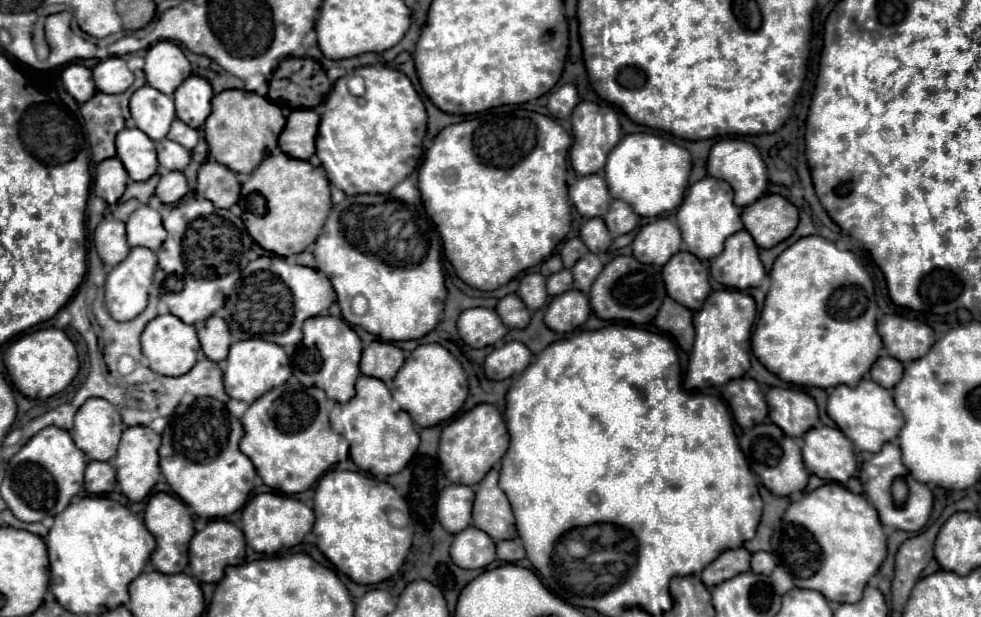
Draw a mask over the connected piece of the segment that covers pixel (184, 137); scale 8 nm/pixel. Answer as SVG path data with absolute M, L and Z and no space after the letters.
M176 119L176 121L172 123L172 127L170 127L170 131L168 131L166 137L168 137L168 139L174 139L176 143L180 143L180 145L186 147L186 149L194 149L196 143L198 143L198 131L192 129L192 127L188 127L188 125L182 123L180 119Z

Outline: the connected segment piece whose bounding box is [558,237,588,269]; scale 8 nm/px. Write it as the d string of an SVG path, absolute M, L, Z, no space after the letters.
M574 237L574 239L568 239L568 241L564 241L562 245L560 245L560 257L562 257L562 261L564 261L564 267L566 269L570 269L582 255L586 255L586 245L582 243L582 239L580 237Z

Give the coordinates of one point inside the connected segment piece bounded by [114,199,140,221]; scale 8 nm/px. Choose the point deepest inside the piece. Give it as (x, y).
(123, 212)

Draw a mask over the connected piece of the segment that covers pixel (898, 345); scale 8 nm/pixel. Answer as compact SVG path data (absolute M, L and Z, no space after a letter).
M884 315L878 321L878 333L888 355L896 357L898 361L920 359L934 343L932 327L900 315Z

